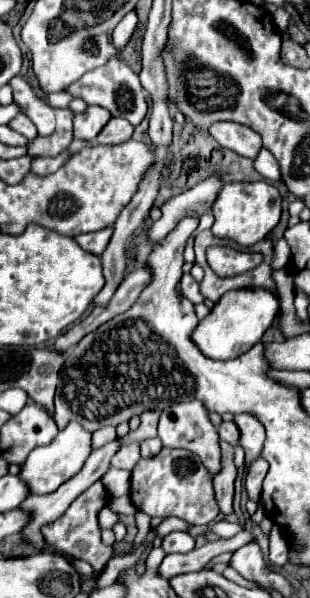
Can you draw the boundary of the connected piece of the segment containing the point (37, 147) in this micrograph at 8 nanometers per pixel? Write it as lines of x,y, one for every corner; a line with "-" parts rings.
53,109
57,117
57,127
47,137
35,137
29,141
29,157
55,157
67,149
73,141
73,111
71,109

